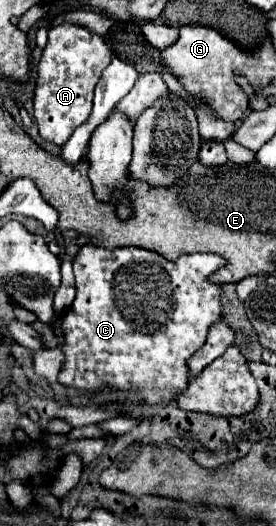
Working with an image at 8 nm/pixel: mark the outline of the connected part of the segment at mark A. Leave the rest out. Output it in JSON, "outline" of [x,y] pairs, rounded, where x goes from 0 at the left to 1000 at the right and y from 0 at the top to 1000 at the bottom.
{"outline":[[[228,42],[214,49],[178,53],[178,76],[156,91],[149,114],[134,122],[134,167],[127,167],[127,232],[141,240],[141,255],[156,266],[228,278],[257,251],[293,240],[330,217],[330,186],[344,160],[366,148],[366,137],[402,118],[409,99],[366,76],[366,68],[337,65],[322,53]]]}

